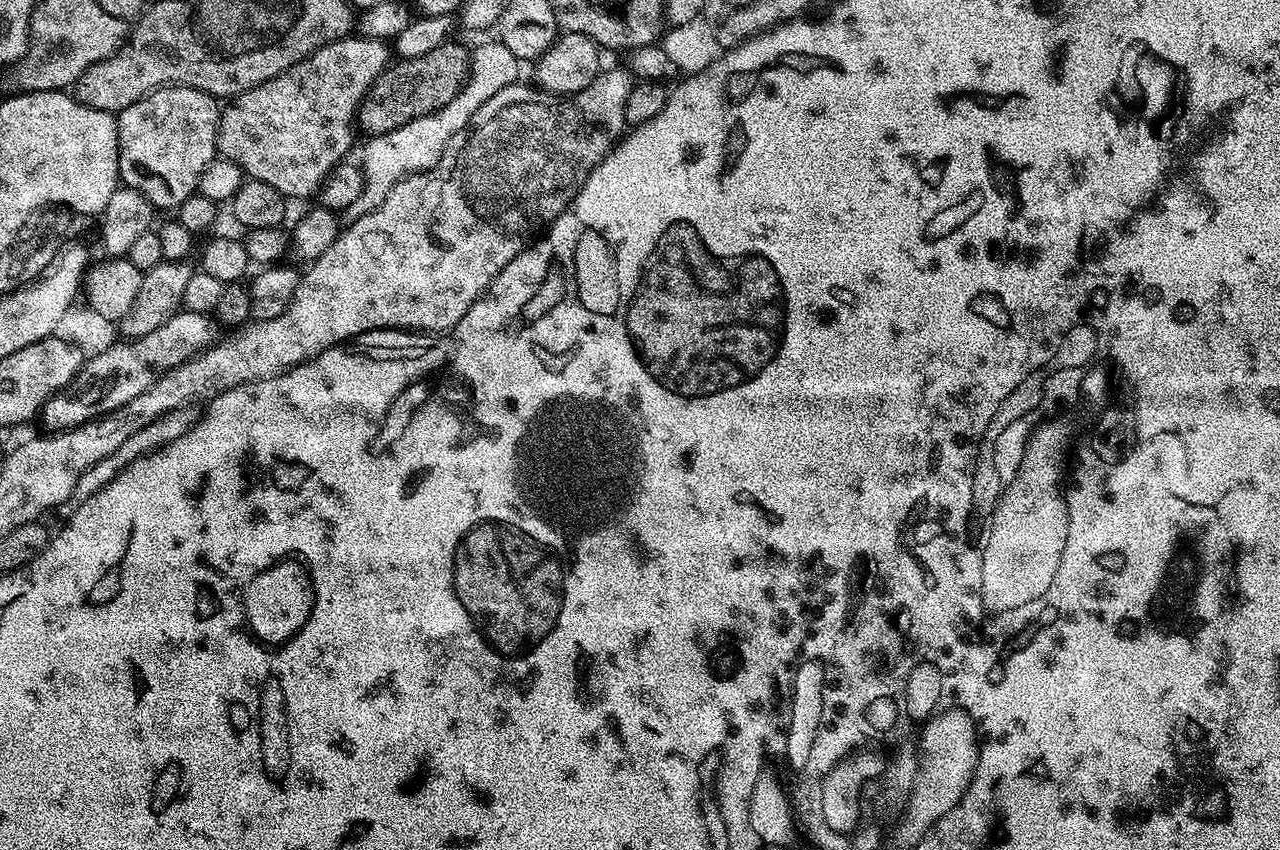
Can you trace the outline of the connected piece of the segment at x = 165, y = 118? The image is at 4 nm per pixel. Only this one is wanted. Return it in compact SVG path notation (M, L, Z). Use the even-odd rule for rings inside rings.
M179 86L158 88L149 96L134 102L134 106L126 106L126 110L116 116L116 147L123 187L138 190L151 202L153 209L179 208L182 202L186 202L186 198L199 189L202 170L206 170L206 166L217 159L216 135L221 111L217 97L202 90Z

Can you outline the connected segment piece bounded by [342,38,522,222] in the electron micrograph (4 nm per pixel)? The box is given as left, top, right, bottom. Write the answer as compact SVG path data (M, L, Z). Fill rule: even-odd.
M492 38L485 44L480 44L470 52L470 67L468 78L464 81L458 94L442 106L442 110L434 110L422 118L414 118L414 122L406 122L406 126L398 126L398 130L390 130L390 134L373 136L367 141L364 148L364 164L362 171L364 174L364 185L362 194L349 208L342 214L345 221L351 222L378 210L382 202L386 202L386 194L394 190L394 186L400 180L405 180L408 176L413 176L415 172L429 172L433 166L442 158L446 146L474 118L478 106L490 102L498 90L506 86L517 83L521 79L521 61L516 59L506 46L501 44L499 39Z

